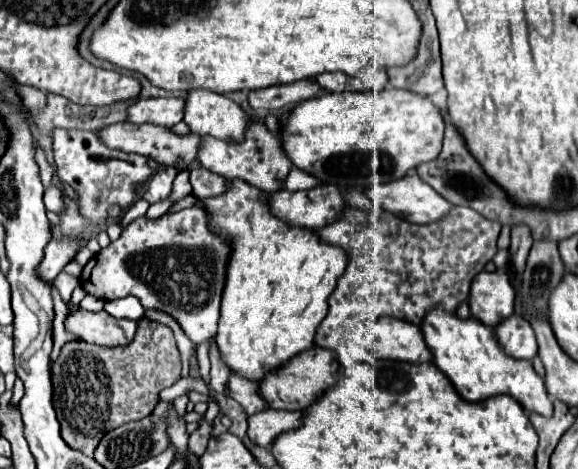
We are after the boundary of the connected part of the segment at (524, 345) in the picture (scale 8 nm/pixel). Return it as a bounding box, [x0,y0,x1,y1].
[493,315,537,359]

